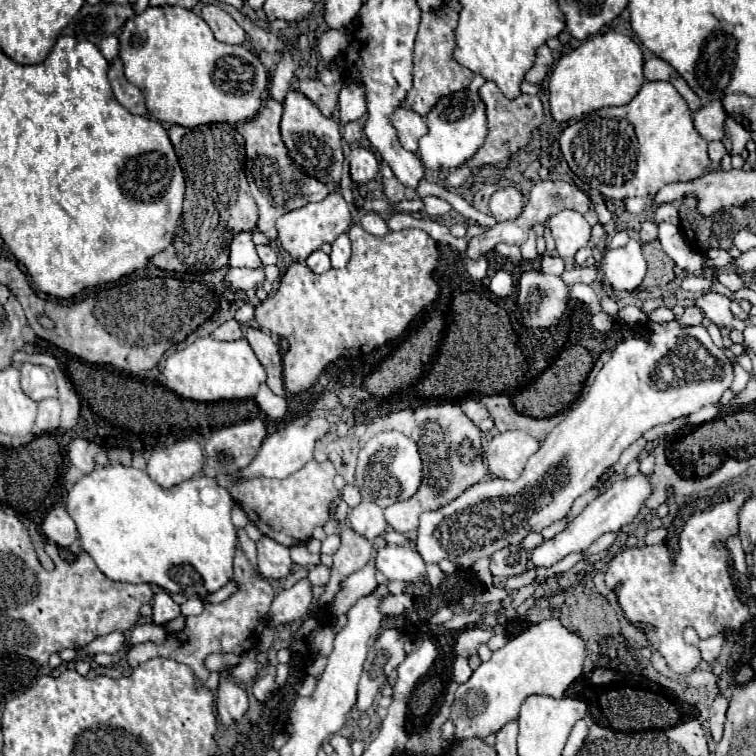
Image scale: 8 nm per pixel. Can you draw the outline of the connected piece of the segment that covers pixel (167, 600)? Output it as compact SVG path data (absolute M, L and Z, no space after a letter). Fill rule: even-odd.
M159 591L153 597L153 623L163 625L175 617L179 617L181 609L179 605L171 599L171 595L167 591Z

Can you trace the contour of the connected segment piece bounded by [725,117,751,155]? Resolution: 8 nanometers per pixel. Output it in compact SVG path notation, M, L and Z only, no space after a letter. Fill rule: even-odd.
M731 117L725 121L725 131L727 131L729 139L731 139L731 147L733 147L731 153L739 155L745 149L747 141L751 139L751 133L743 125L739 125L735 119L731 119Z

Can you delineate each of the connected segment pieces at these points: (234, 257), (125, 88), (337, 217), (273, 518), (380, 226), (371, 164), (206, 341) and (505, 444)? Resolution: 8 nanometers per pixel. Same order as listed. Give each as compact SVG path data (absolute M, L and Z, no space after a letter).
M237 233L229 245L229 265L231 267L261 267L261 261L255 253L251 233Z
M115 59L109 67L109 83L111 83L111 89L113 89L113 95L115 99L133 115L143 115L147 117L147 107L145 107L145 99L143 99L143 93L125 79L123 75L123 65L119 59Z
M329 193L319 203L307 203L301 209L289 211L277 219L279 241L283 249L299 263L303 263L313 251L317 251L323 243L333 243L341 233L345 233L351 225L351 213L345 199L339 193Z
M309 461L303 469L295 471L287 479L255 479L231 485L227 475L217 475L219 485L227 485L235 501L241 503L249 519L259 527L259 531L287 547L303 543L311 537L311 531L317 525L325 525L329 519L329 503L337 497L333 485L335 467L331 461Z
M373 211L365 213L365 215L359 219L359 225L361 225L365 231L369 231L371 235L383 235L383 233L389 231L387 225L385 225L385 221L383 221L383 217L381 217L379 213L373 213Z
M365 147L351 149L349 163L351 163L351 177L359 185L367 185L369 181L373 181L379 171L379 163L377 163L375 155Z
M201 337L185 349L169 355L165 361L163 375L167 377L167 387L171 391L199 403L253 399L259 385L265 383L265 369L247 339L225 343L215 341L211 337Z
M523 431L499 433L491 439L485 457L489 471L501 479L517 479L527 459L539 449L539 443Z

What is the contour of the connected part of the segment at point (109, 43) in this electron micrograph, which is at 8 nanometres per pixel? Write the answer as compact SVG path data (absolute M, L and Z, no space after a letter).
M111 35L111 37L103 37L103 41L99 43L99 49L101 49L103 57L111 63L111 61L117 57L117 49L119 49L119 41L117 41L117 37L115 37L115 35Z

